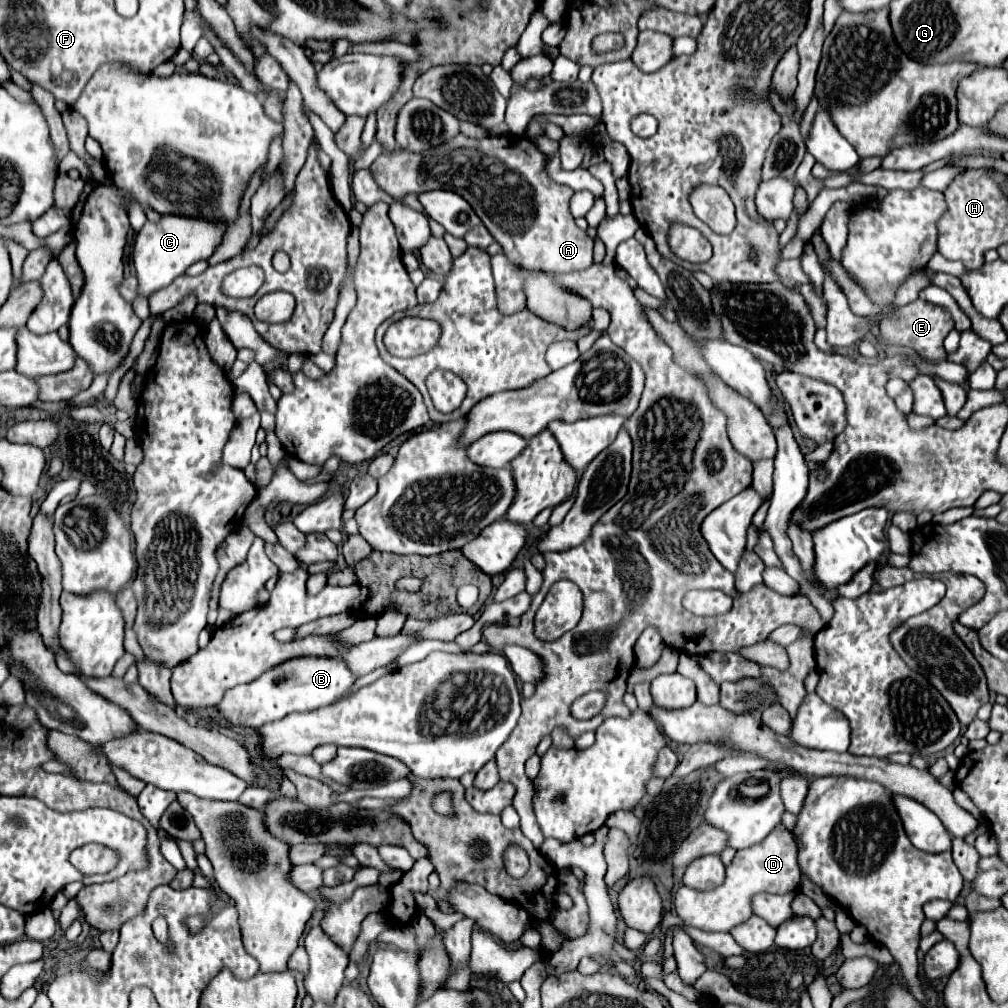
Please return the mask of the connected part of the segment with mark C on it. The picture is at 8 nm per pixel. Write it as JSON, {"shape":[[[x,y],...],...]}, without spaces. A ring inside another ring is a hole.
{"shape":[[[161,215],[161,219],[155,223],[147,221],[135,239],[135,271],[139,279],[139,295],[149,297],[153,291],[183,275],[189,265],[201,259],[209,259],[221,245],[225,229],[227,227],[219,225],[217,221],[179,215]]]}

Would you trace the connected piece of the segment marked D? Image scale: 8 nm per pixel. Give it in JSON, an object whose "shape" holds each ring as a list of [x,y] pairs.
{"shape":[[[781,823],[767,835],[767,839],[759,841],[759,845],[753,845],[749,849],[743,849],[743,851],[737,851],[733,863],[727,867],[727,879],[723,885],[719,885],[717,889],[711,889],[711,891],[695,891],[695,889],[689,889],[689,887],[679,887],[677,893],[675,893],[675,909],[679,905],[679,917],[683,921],[683,925],[687,927],[697,927],[697,929],[703,929],[703,931],[731,931],[735,925],[747,921],[751,915],[753,915],[753,909],[751,909],[751,897],[755,893],[791,893],[791,891],[797,891],[799,889],[799,881],[801,881],[801,875],[799,875],[799,865],[797,865],[797,843],[795,843],[795,837],[791,835],[791,831],[787,831]]]}

